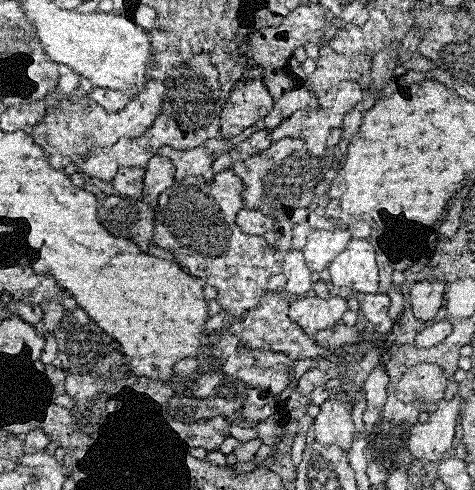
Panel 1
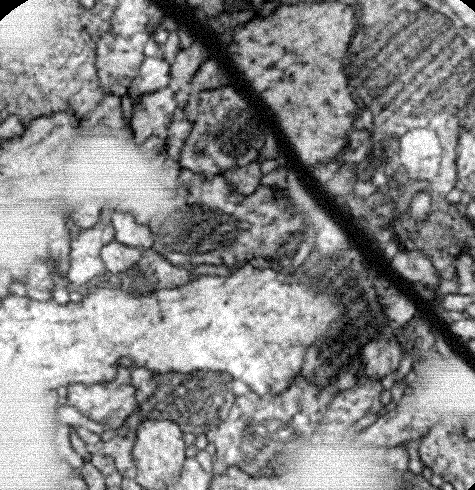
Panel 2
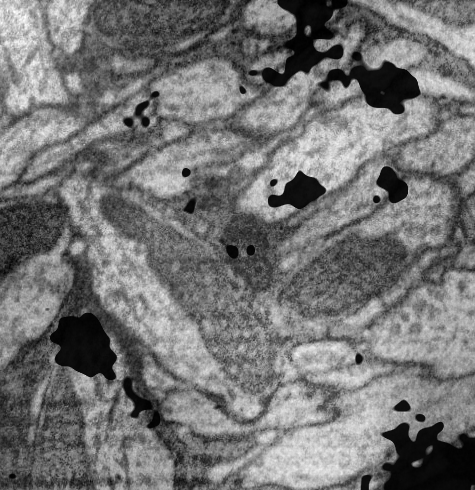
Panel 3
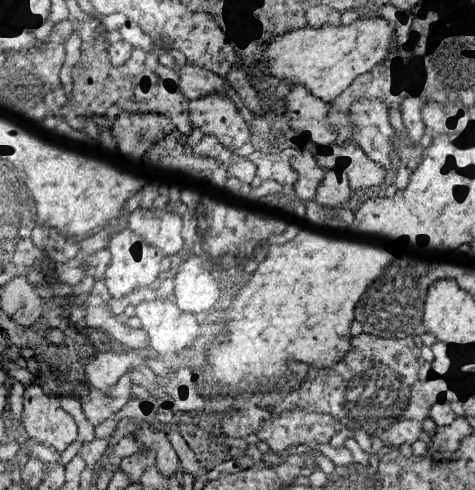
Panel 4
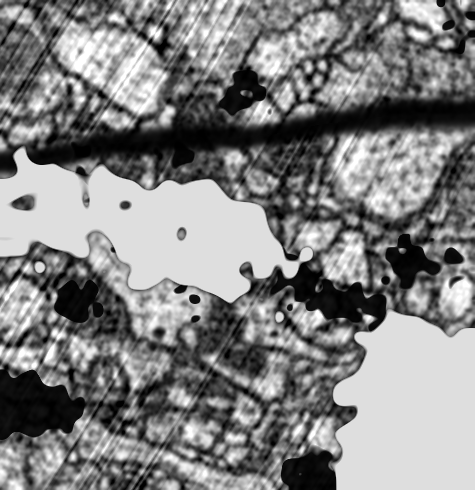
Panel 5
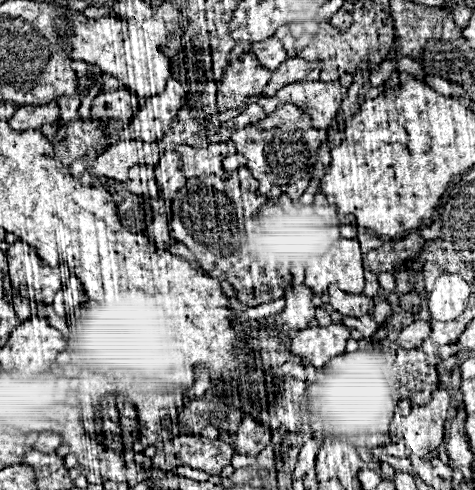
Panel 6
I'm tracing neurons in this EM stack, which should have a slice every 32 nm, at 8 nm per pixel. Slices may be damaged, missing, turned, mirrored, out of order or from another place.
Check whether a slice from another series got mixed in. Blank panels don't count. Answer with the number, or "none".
3

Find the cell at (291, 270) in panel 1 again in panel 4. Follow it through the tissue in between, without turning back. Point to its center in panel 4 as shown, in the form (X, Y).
(195, 291)

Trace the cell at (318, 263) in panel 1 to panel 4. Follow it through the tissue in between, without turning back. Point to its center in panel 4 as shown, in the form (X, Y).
(167, 231)

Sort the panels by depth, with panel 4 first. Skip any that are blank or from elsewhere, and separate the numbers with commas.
4, 2, 6, 5, 1

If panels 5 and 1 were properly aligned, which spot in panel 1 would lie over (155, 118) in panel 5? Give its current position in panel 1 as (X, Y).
(144, 96)

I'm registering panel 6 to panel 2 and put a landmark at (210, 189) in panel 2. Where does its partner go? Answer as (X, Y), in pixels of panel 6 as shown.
(250, 199)

